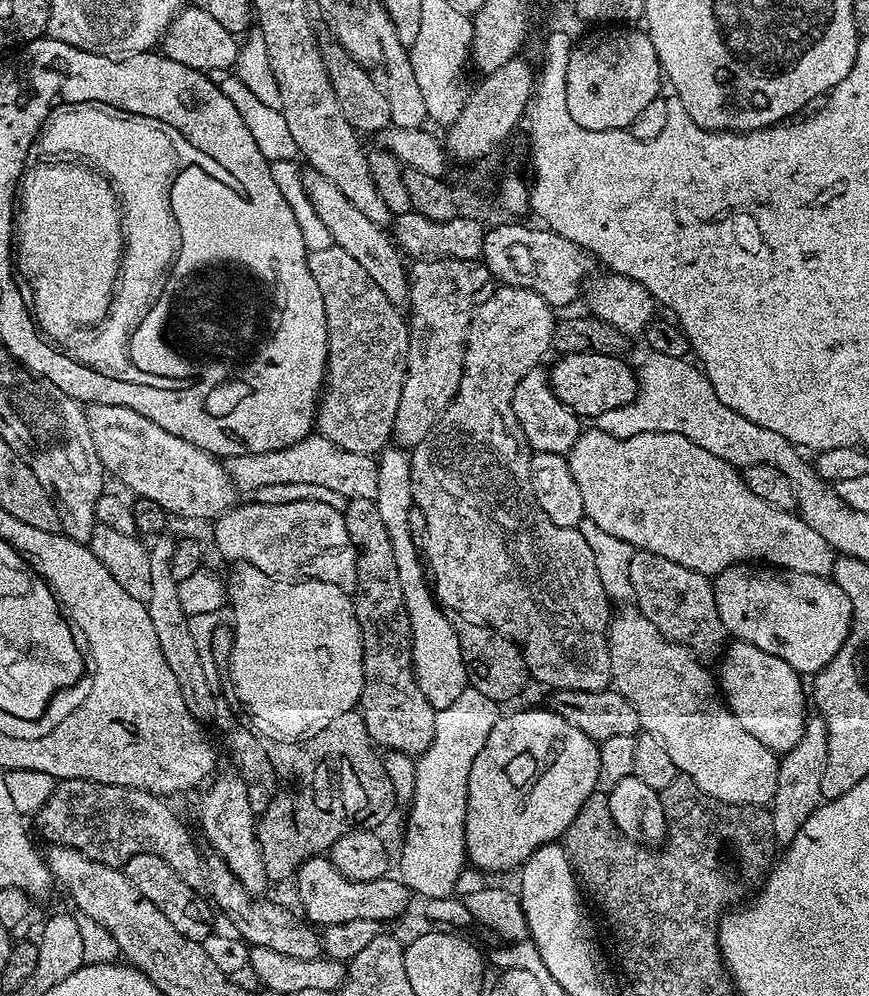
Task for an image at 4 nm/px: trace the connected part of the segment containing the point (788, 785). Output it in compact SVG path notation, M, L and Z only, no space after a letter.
M818 714L809 715L804 722L802 738L798 738L798 746L794 746L794 750L783 753L779 757L778 786L774 790L774 798L770 805L777 845L791 844L794 834L798 834L798 830L802 830L802 822L806 822L806 818L810 818L810 814L814 814L814 810L820 807L822 774L826 770L827 757L826 722Z

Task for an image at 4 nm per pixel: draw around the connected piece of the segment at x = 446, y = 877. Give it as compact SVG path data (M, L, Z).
M471 686L464 688L450 706L439 709L434 722L434 738L431 746L415 757L417 777L414 785L414 796L406 814L405 846L402 847L402 860L398 876L418 897L425 896L432 900L425 906L424 912L436 926L451 926L456 930L473 927L474 921L470 910L458 895L448 896L456 888L460 875L466 865L466 806L468 805L468 779L470 766L474 766L474 758L478 758L478 750L486 746L486 738L490 738L490 730L494 730L496 721L502 715L501 705L495 700L486 698L486 694L478 694Z

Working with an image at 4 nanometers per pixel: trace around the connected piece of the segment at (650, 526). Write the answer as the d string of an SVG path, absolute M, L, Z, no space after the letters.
M589 427L590 430L581 431L578 442L574 442L572 449L566 453L566 459L570 466L570 474L574 474L574 480L578 482L578 490L582 490L582 506L587 519L594 521L606 534L614 534L614 538L622 538L622 542L630 542L632 547L650 554L662 554L662 558L670 558L670 562L678 562L678 566L686 566L690 570L700 572L709 578L715 578L719 572L726 570L732 564L746 564L749 562L763 562L768 566L785 568L798 574L814 574L815 576L828 576L832 571L832 565L836 563L838 556L833 552L831 546L813 530L806 526L806 522L795 511L783 512L770 502L762 502L758 494L750 491L746 486L743 475L738 471L735 464L728 464L722 458L710 454L710 450L702 450L690 442L690 438L682 438L682 434L670 434L669 432L647 432L646 434L634 434L630 438L618 438L606 434L600 428Z

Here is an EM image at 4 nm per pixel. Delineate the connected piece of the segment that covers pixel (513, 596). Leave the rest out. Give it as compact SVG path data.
M497 287L495 292L478 306L468 331L468 346L464 350L464 373L456 399L442 414L442 418L432 427L430 434L422 438L417 448L411 449L412 457L412 502L421 508L426 516L426 532L422 545L422 556L434 585L434 595L449 613L465 616L467 620L480 621L502 634L507 640L513 640L520 645L524 661L528 667L528 675L540 684L549 684L552 690L590 690L591 692L605 691L612 683L612 667L610 666L610 650L608 649L608 625L614 615L606 590L602 590L602 582L598 582L598 569L594 566L594 554L586 538L582 538L579 528L554 526L550 518L538 506L536 495L532 493L532 471L530 462L534 455L528 447L522 434L522 426L514 414L512 399L514 390L522 378L541 363L540 359L554 348L554 337L558 323L557 313L551 304L538 295L534 290L525 288Z

